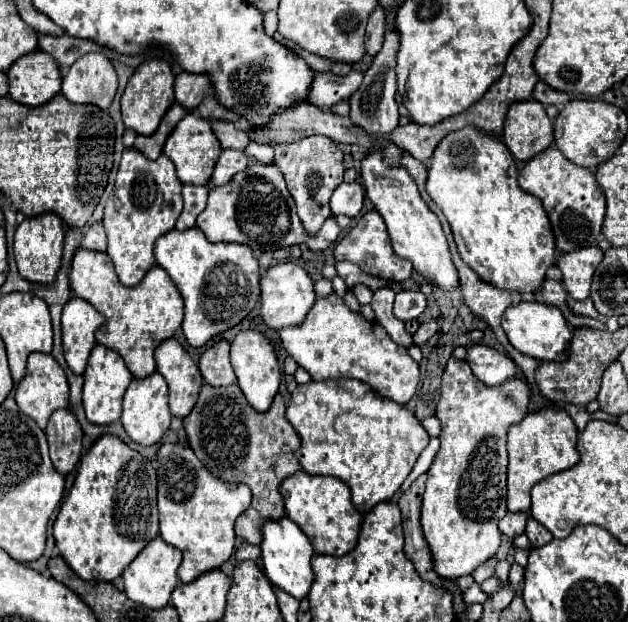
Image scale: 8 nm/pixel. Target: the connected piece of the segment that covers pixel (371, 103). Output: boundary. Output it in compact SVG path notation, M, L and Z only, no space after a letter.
M396 22L386 24L386 38L384 38L384 46L382 50L374 56L372 66L366 70L364 74L364 82L360 84L360 88L350 96L350 118L356 126L364 128L368 134L372 136L384 136L390 134L396 126L398 126L398 104L394 100L396 96L396 50L398 50L398 34L396 34Z

